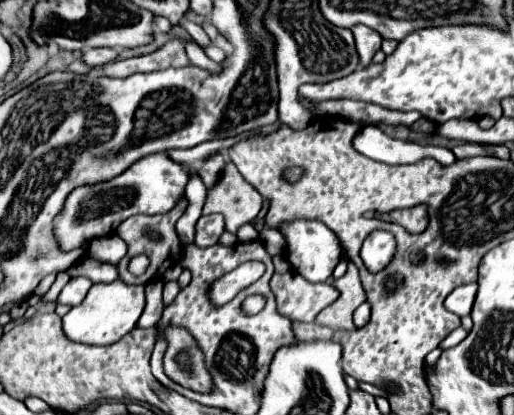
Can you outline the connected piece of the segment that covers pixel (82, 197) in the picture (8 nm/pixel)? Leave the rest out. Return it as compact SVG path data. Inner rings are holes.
M166 153L148 155L136 161L130 169L118 175L112 181L104 181L92 187L76 187L66 199L64 211L56 217L56 237L64 251L80 247L84 241L92 241L94 237L110 235L118 229L118 225L138 213L156 215L174 209L174 205L184 197L186 183L190 181L190 173L180 163L172 161Z

